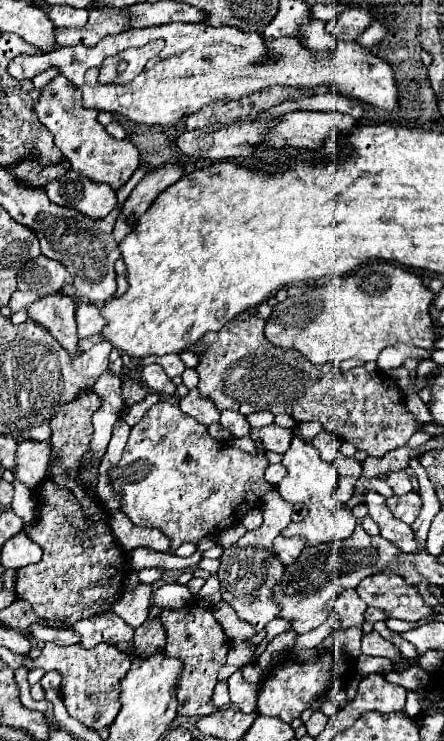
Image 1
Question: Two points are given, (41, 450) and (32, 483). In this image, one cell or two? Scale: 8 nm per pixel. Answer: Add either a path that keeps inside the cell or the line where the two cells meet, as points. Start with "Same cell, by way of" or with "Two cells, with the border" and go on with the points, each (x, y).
Same cell, by way of (36, 467)

